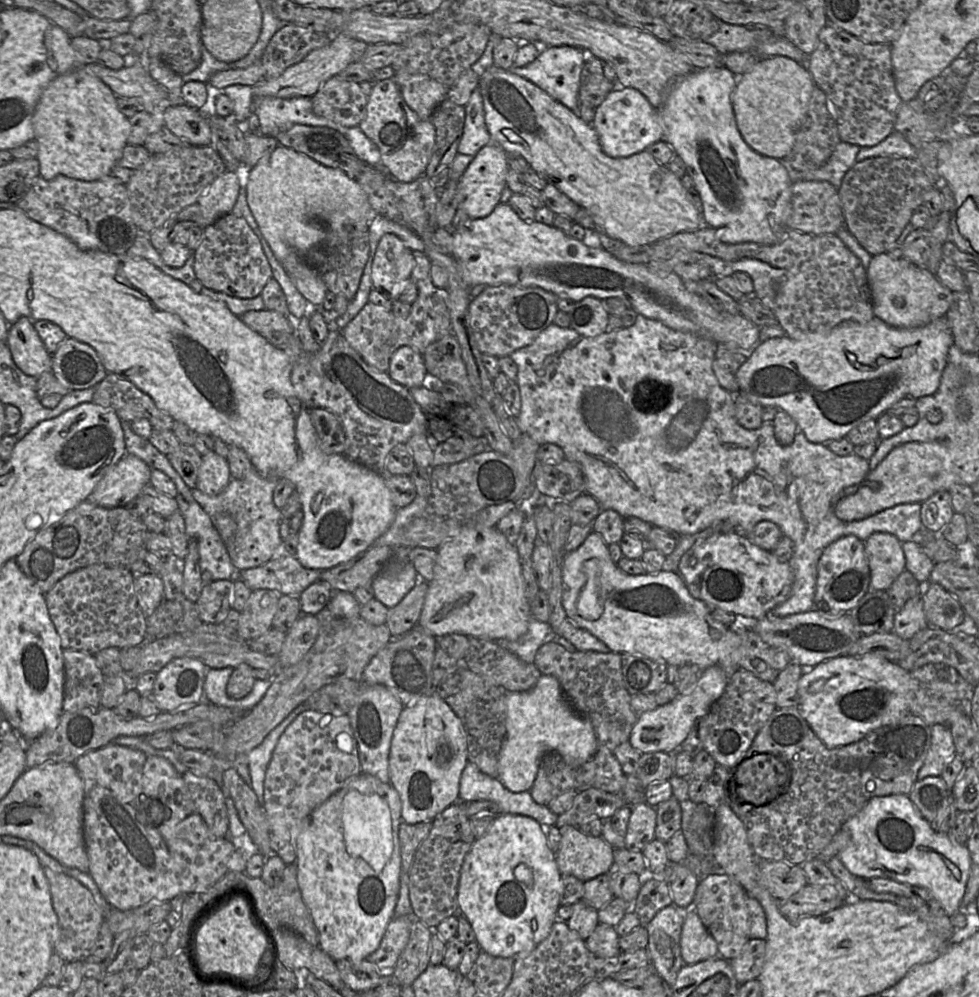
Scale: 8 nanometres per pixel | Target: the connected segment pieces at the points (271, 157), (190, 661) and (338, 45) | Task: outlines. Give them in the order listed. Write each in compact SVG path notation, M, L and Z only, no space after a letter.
M278 145L270 154L259 159L249 170L244 170L247 203L276 259L303 297L312 306L322 305L328 289L315 269L305 261L305 255L314 247L321 247L327 237L327 225L343 224L359 231L369 231L377 215L366 193L357 181L338 168L326 167L292 148Z
M179 657L157 672L153 694L162 712L190 708L204 700L207 667L191 657Z
M338 31L333 35L332 41L328 45L313 50L301 62L287 68L277 78L264 79L254 85L254 98L256 96L278 98L312 97L327 80L337 76L349 64L360 61L367 46L367 43Z

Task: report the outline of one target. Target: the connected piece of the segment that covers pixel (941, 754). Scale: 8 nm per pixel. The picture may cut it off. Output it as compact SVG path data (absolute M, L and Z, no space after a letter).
M934 724L930 728L931 744L925 761L918 771L918 780L922 780L928 776L941 776L945 765L956 754L950 727L942 724Z

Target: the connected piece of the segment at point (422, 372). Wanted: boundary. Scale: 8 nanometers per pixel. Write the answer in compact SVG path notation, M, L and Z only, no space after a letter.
M409 346L399 347L390 358L389 376L408 389L425 385L430 378L426 373L423 355Z

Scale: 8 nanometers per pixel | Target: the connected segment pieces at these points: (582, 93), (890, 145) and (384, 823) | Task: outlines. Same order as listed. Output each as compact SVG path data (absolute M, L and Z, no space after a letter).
M593 55L586 59L580 74L579 107L596 109L613 91L613 82L605 78L602 67L603 62Z
M894 130L879 144L872 147L861 147L856 156L856 162L862 162L871 157L916 159L917 154L918 150L900 132Z
M360 773L347 782L304 821L297 838L297 882L318 931L319 947L334 961L360 962L380 945L386 927L394 917L401 872L399 826L401 799L391 783Z

